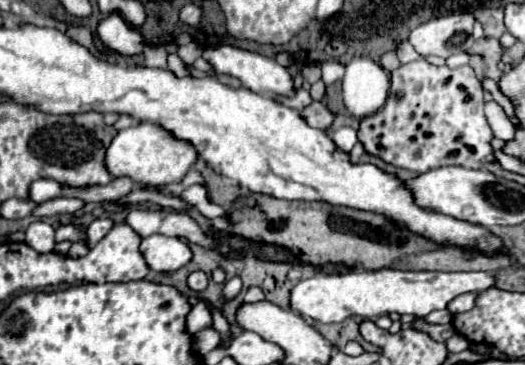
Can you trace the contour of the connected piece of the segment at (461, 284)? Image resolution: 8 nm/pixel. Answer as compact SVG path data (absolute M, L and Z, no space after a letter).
M351 270L347 274L317 274L313 278L301 280L291 290L291 310L313 318L317 322L343 322L349 316L363 316L363 318L375 318L383 314L413 314L413 316L427 316L433 310L445 310L447 304L465 292L483 292L493 288L497 278L489 272L401 272L401 270Z

